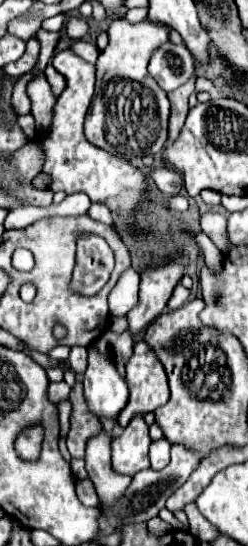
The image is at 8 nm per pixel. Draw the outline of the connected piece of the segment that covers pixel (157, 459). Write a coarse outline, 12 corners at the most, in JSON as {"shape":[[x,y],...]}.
{"shape":[[165,438],[151,444],[151,468],[169,464],[171,444]]}

